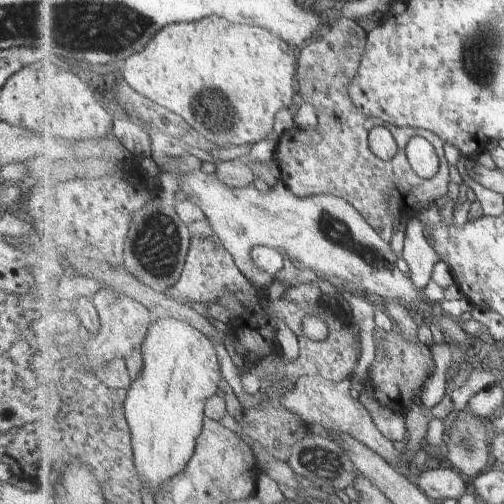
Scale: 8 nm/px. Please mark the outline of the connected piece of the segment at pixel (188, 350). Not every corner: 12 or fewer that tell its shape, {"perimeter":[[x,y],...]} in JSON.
{"perimeter":[[157,324],[124,409],[155,492],[196,453],[214,342]]}

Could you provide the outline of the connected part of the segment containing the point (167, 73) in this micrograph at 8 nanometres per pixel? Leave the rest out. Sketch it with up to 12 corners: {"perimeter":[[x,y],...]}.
{"perimeter":[[221,17],[165,26],[135,91],[232,146],[293,105],[287,41]]}

